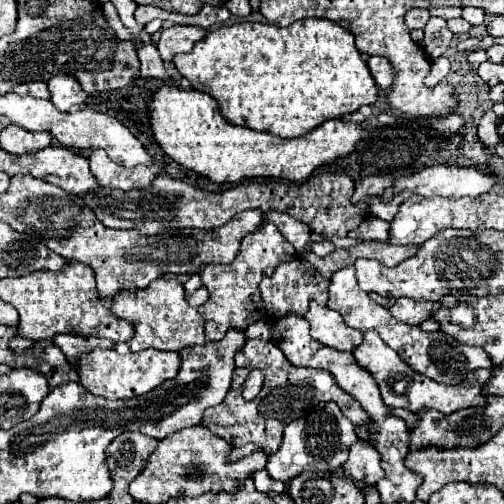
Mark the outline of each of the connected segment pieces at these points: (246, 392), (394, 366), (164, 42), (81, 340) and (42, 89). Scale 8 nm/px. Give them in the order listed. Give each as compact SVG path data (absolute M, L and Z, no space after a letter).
M254 369L254 371L246 377L246 383L244 383L244 387L242 387L242 397L244 397L246 401L252 401L252 399L260 393L262 383L264 383L264 373L260 373L258 369Z
M374 331L364 333L362 345L358 349L354 349L352 355L354 355L354 361L374 377L374 381L378 383L378 389L382 393L382 401L388 407L404 407L404 409L410 409L412 413L418 413L422 409L436 409L444 415L450 415L454 411L460 411L466 407L478 407L478 405L486 403L486 397L482 395L482 387L492 375L490 369L478 369L478 371L470 373L468 379L464 379L458 385L442 385L442 383L436 383L436 381L412 371L398 357L398 353L394 349L390 349Z
M170 27L166 31L162 31L162 37L160 41L156 43L158 51L160 51L160 57L164 61L172 61L176 53L188 53L192 51L192 47L202 41L206 37L206 29L202 27Z
M58 335L54 337L56 345L62 349L62 353L66 355L66 359L70 361L72 367L76 367L76 357L80 353L92 351L96 347L116 347L114 341L108 339L94 339L94 337L82 337L82 335Z
M36 81L36 83L22 83L22 85L14 87L14 93L18 93L18 95L32 95L32 97L38 97L38 99L50 99L48 85L42 83L42 81Z

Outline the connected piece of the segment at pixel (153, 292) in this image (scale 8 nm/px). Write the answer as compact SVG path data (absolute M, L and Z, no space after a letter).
M156 279L146 289L122 289L112 299L112 313L134 327L134 337L126 341L130 351L144 351L150 347L158 351L180 351L184 347L206 343L200 313L188 305L184 299L184 287L176 279Z

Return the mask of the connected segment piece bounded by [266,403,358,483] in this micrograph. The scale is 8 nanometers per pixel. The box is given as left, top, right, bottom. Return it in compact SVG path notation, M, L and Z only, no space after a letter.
M322 403L306 417L300 417L298 421L286 425L278 453L268 455L268 475L276 481L286 483L302 471L334 471L346 463L348 449L356 439L358 437L354 433L354 425L350 425L350 421L340 413L338 405Z

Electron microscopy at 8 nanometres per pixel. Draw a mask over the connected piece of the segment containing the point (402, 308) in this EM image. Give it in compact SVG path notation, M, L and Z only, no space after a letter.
M400 297L396 299L396 303L390 307L390 313L408 325L420 325L422 321L426 321L428 317L432 317L432 313L440 309L440 303L430 303L426 299L408 299L408 297Z

